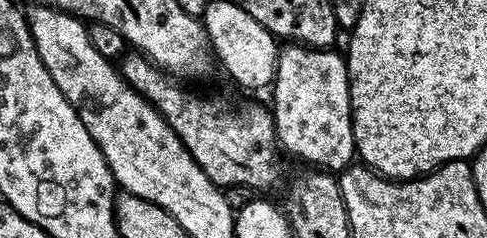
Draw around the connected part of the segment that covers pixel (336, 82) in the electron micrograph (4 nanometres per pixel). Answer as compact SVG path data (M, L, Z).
M300 44L286 47L278 56L277 72L271 85L271 113L280 149L318 170L346 170L355 158L346 59L342 55L340 58L333 48L306 48Z

